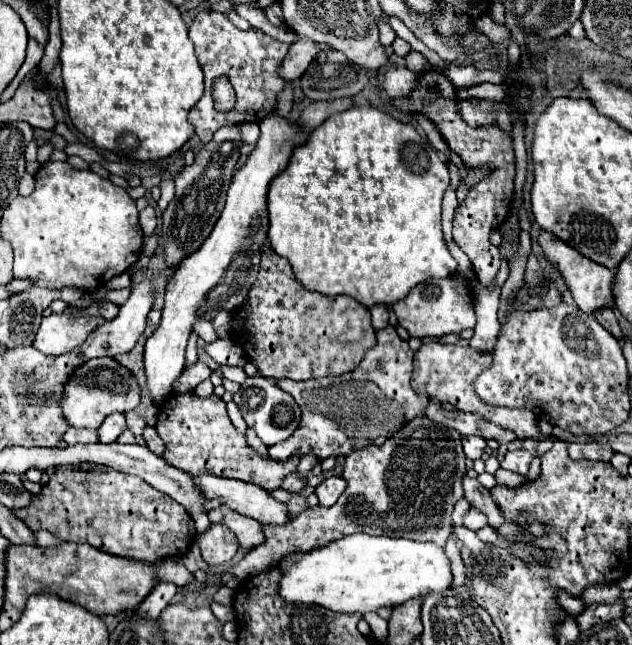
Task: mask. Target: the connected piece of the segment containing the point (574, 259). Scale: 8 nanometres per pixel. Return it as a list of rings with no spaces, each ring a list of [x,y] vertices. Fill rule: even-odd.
[[[541,230],[541,234],[539,234],[539,246],[543,248],[547,260],[563,274],[563,278],[565,278],[571,294],[573,294],[573,300],[583,314],[593,316],[597,310],[613,306],[613,292],[611,292],[613,280],[615,280],[613,270],[599,266],[597,262],[591,262],[589,258],[583,258],[577,250],[571,250],[571,246],[567,246],[565,242],[559,242],[555,236],[547,234],[545,230]]]

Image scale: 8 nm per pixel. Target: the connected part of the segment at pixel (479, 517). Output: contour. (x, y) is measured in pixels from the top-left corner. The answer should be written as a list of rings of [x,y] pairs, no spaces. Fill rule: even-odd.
[[[471,508],[471,510],[467,512],[467,516],[465,516],[465,522],[463,522],[463,526],[467,526],[469,530],[479,530],[479,528],[487,526],[487,518],[485,518],[485,516],[483,516],[479,510]]]

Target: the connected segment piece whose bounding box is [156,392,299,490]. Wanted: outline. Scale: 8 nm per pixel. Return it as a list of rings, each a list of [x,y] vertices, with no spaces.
[[[195,392],[187,394],[171,394],[163,404],[159,404],[159,415],[156,430],[165,440],[166,454],[163,455],[168,464],[197,475],[211,472],[223,478],[235,478],[243,482],[257,484],[265,490],[275,490],[281,486],[281,480],[287,474],[293,474],[299,458],[289,458],[285,462],[275,462],[269,456],[259,456],[245,440],[243,434],[235,430],[227,416],[225,402],[215,394],[209,398],[199,398]]]

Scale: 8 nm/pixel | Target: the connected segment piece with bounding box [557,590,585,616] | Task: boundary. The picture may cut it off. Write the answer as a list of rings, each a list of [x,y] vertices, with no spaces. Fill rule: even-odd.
[[[557,590],[557,602],[559,602],[559,598],[561,598],[563,610],[567,610],[569,614],[575,614],[577,616],[581,610],[585,610],[585,604],[579,598],[575,598],[569,592],[565,592],[565,590]]]

